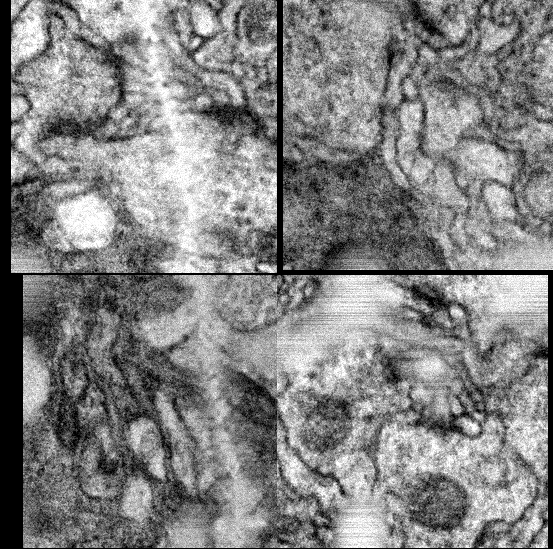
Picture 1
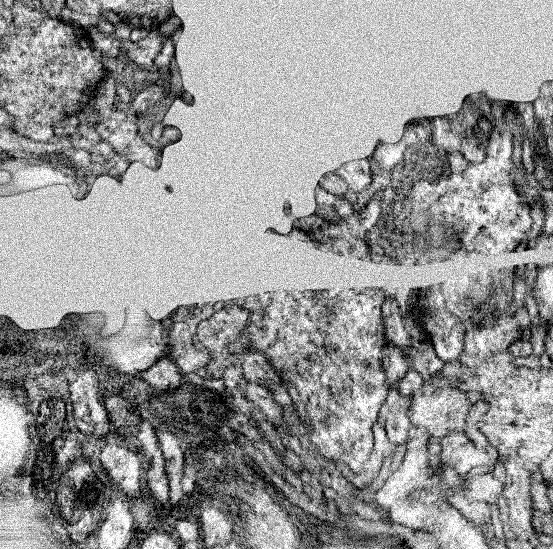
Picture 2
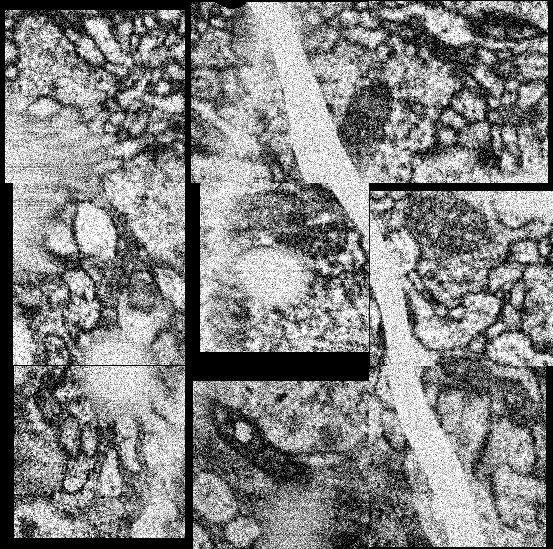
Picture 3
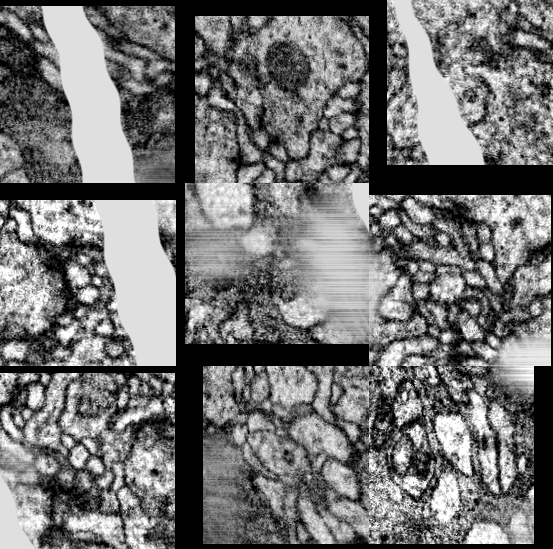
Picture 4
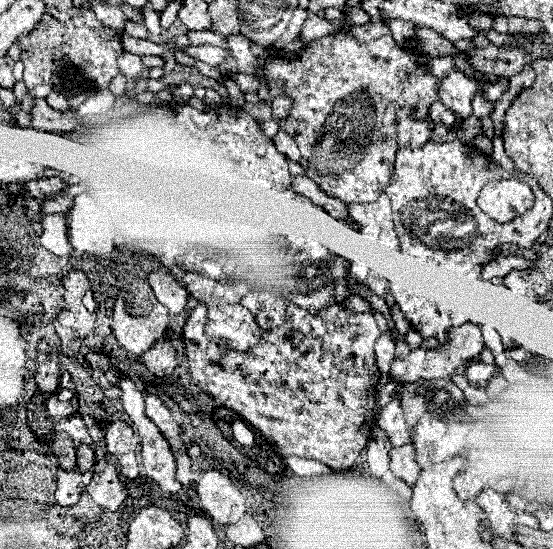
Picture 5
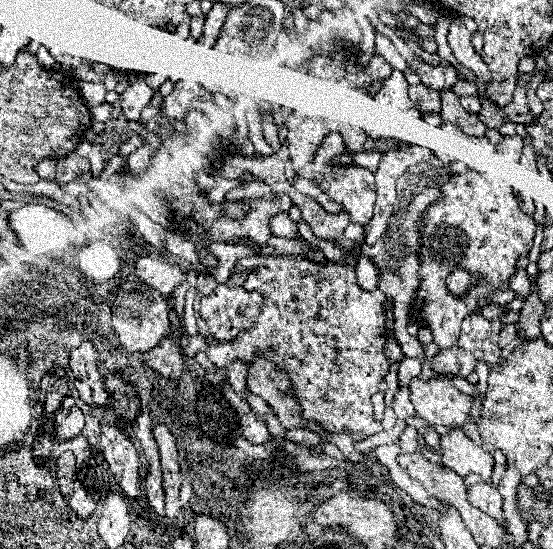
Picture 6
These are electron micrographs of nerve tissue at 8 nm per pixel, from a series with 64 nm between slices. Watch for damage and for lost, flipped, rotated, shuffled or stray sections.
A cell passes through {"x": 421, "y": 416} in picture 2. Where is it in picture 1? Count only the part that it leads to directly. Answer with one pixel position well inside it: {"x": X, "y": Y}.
{"x": 450, "y": 111}

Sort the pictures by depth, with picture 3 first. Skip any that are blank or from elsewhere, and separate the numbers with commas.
3, 5, 1, 4, 6, 2

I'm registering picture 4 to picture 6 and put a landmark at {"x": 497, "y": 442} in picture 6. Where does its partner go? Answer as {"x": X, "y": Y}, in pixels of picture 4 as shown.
{"x": 343, "y": 417}

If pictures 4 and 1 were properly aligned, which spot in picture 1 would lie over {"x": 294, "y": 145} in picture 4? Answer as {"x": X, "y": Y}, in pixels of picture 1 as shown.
{"x": 449, "y": 31}

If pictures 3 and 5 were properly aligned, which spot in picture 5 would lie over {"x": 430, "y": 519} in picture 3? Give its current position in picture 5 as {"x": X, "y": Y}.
{"x": 446, "y": 541}

